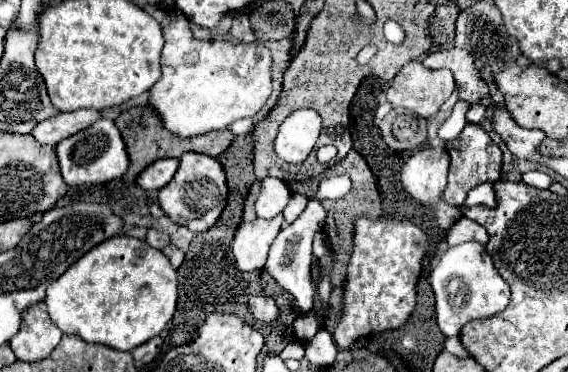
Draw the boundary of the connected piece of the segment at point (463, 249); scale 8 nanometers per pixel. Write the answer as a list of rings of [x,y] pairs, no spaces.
[[[465,242],[461,246],[451,246],[441,262],[433,268],[429,276],[435,294],[435,316],[441,332],[447,338],[459,336],[461,328],[477,318],[489,318],[503,312],[509,304],[509,284],[499,276],[493,266],[491,256],[485,246],[477,242]]]

